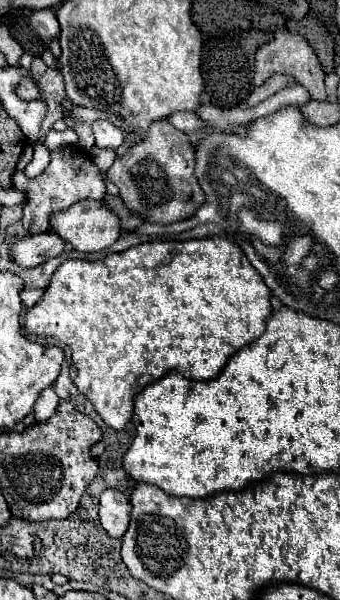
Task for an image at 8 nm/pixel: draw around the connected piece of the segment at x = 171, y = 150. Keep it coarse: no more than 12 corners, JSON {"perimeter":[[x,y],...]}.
{"perimeter":[[170,122],[116,156],[106,174],[150,224],[204,202],[188,136]]}

